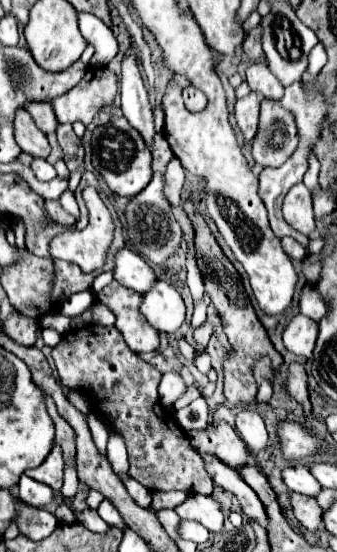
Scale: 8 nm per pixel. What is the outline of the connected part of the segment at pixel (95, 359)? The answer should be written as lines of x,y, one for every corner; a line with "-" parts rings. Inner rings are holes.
97,324
73,328
61,336
61,342
53,348
51,354
57,364
61,384
67,388
75,388
75,390
89,388
88,396
95,395
99,412
107,418
109,426
115,428
123,436
127,452
129,452
129,464
131,464
129,476
131,478
135,478
137,482
141,482
145,488
149,488
153,492
163,492
163,490
189,492
193,488
191,492
195,492
195,494
207,494
207,496
213,494
213,480
207,474
201,456
189,444
187,432
181,430
175,424
171,412
161,408
161,404
159,404
157,386
161,380
161,372
131,352
129,346
125,346
125,340
117,328
97,326

